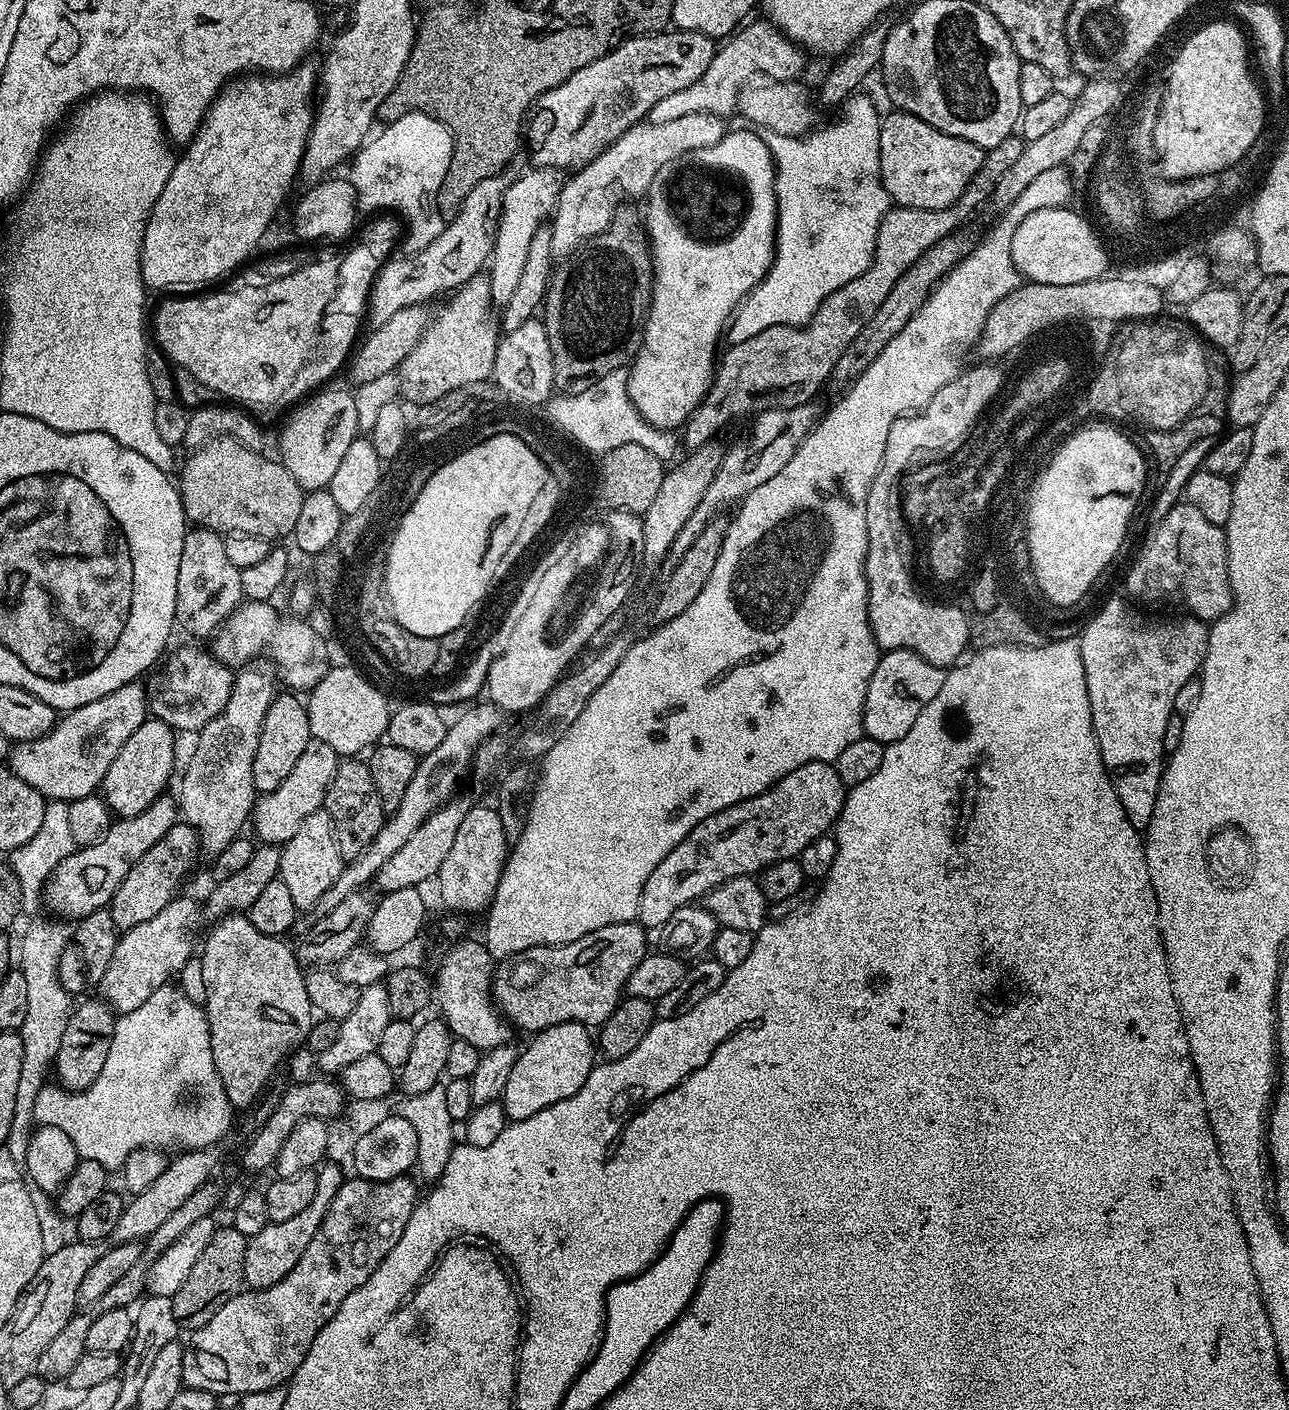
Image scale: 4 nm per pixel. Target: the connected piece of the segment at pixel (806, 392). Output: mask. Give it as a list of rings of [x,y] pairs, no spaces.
[[[1013,134],[1006,137],[997,148],[987,149],[978,174],[970,178],[966,190],[962,190],[960,197],[950,206],[942,206],[938,210],[889,207],[878,226],[878,238],[870,266],[858,274],[854,282],[846,282],[846,286],[822,301],[820,309],[807,324],[783,324],[728,346],[724,356],[722,352],[715,365],[712,384],[705,391],[704,401],[696,405],[682,425],[687,447],[701,448],[715,437],[712,435],[719,428],[726,427],[739,416],[751,417],[765,408],[793,408],[815,401],[820,384],[832,380],[832,371],[838,358],[842,358],[850,342],[858,338],[862,326],[874,318],[878,306],[886,302],[886,294],[894,290],[894,282],[898,282],[898,278],[902,278],[902,274],[906,274],[906,270],[910,270],[910,266],[914,266],[914,262],[918,262],[920,255],[930,250],[930,246],[942,242],[942,238],[952,232],[961,231],[967,225],[964,223],[983,204],[987,205],[991,201],[994,186],[998,186],[1006,170],[1014,166],[1025,143],[1023,136]]]

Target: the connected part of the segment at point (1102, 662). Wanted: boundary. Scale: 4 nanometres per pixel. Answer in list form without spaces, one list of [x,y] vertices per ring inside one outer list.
[[[1124,600],[1106,601],[1100,613],[1089,624],[1083,625],[1080,653],[1086,690],[1090,694],[1094,734],[1098,738],[1108,781],[1114,786],[1118,802],[1122,802],[1126,818],[1130,818],[1134,827],[1144,830],[1154,814],[1154,802],[1158,802],[1160,773],[1166,763],[1163,734],[1166,733],[1167,719],[1177,707],[1175,704],[1180,691],[1191,680],[1193,683],[1194,677],[1201,671],[1208,649],[1209,625],[1191,614],[1184,614],[1181,620],[1159,620],[1156,616],[1147,616],[1131,608],[1127,604],[1129,601]]]

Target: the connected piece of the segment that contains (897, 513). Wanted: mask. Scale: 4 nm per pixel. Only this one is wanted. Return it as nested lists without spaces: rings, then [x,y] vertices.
[[[980,362],[977,368],[961,371],[955,376],[930,402],[919,412],[913,412],[906,416],[899,416],[890,426],[890,434],[886,438],[886,450],[880,463],[878,474],[874,474],[874,482],[870,482],[870,490],[866,494],[866,526],[872,524],[872,528],[900,528],[900,519],[904,516],[901,511],[901,479],[913,467],[912,464],[919,456],[927,452],[953,453],[967,438],[969,432],[983,417],[984,409],[989,407],[997,399],[997,393],[1001,391],[1004,376],[996,369],[997,365],[992,362]]]

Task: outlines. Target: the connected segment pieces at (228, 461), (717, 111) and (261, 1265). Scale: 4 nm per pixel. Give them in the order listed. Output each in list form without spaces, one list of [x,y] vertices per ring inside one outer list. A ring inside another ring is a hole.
[[[221,436],[206,442],[202,447],[189,451],[187,455],[188,461],[185,464],[183,461],[178,468],[178,487],[184,515],[193,525],[221,534],[242,530],[242,534],[258,534],[269,542],[291,535],[306,494],[281,461],[260,456],[264,454],[257,449],[242,446],[231,436]]]
[[[759,19],[745,23],[739,31],[727,37],[717,47],[710,66],[706,66],[705,72],[702,73],[702,78],[686,86],[686,90],[678,90],[675,94],[662,98],[658,106],[648,111],[647,119],[657,124],[658,122],[674,122],[674,118],[683,118],[686,114],[714,114],[721,118],[728,118],[731,112],[737,111],[742,89],[749,82],[755,81],[757,77],[768,80],[800,78],[804,72],[805,49],[789,40],[780,29],[769,24],[767,19]]]
[[[331,1162],[319,1165],[316,1172],[318,1186],[314,1190],[314,1202],[310,1202],[310,1206],[306,1206],[306,1210],[294,1214],[294,1218],[290,1218],[286,1222],[270,1222],[262,1230],[258,1230],[258,1234],[248,1237],[244,1282],[249,1289],[274,1286],[278,1282],[282,1282],[282,1278],[286,1278],[286,1274],[290,1274],[290,1270],[294,1270],[294,1266],[298,1266],[298,1258],[302,1258],[302,1254],[306,1254],[306,1246],[310,1246],[314,1234],[318,1234],[318,1226],[322,1226],[322,1218],[327,1214],[328,1207],[334,1202],[334,1194],[338,1194],[345,1179],[345,1173],[340,1173],[338,1165],[331,1164]]]

